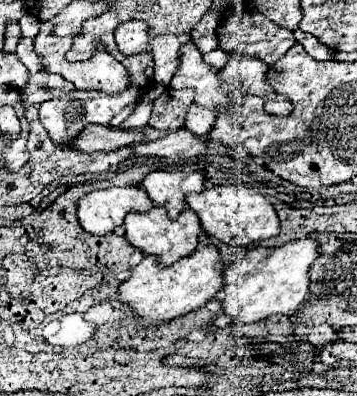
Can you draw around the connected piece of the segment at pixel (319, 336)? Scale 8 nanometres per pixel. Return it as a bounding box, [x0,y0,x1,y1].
[291,323,339,347]

